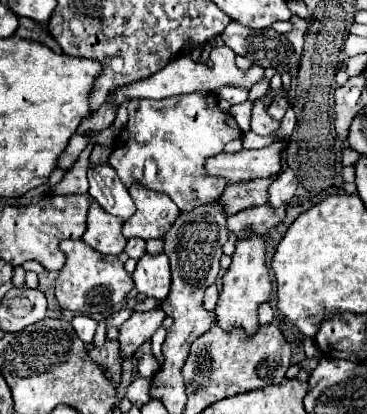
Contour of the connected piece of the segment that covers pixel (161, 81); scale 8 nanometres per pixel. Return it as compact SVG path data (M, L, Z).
M214 46L214 68L198 64L198 62L194 62L188 56L178 56L166 68L158 70L154 76L150 76L146 80L140 80L140 82L134 82L134 84L128 84L128 86L122 86L122 88L116 88L116 92L112 92L112 96L114 96L114 104L120 106L126 98L162 100L162 98L168 98L168 96L186 94L186 92L198 92L198 90L202 90L202 92L216 92L222 86L242 86L242 88L250 90L252 84L262 80L262 76L264 76L264 68L260 68L256 64L250 70L240 72L236 68L236 64L234 64L234 52L232 50L228 46Z

